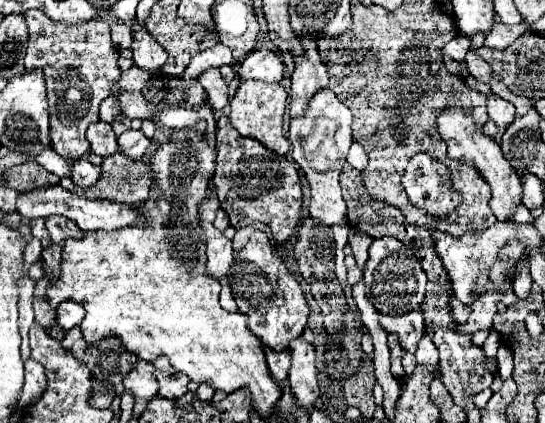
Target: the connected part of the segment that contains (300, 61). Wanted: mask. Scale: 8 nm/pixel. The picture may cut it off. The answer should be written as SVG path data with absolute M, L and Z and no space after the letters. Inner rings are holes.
M303 38L303 54L295 56L295 70L291 74L291 116L303 114L307 108L307 102L311 94L315 94L319 88L325 88L329 84L329 74L325 64L319 60L317 44L313 38Z

